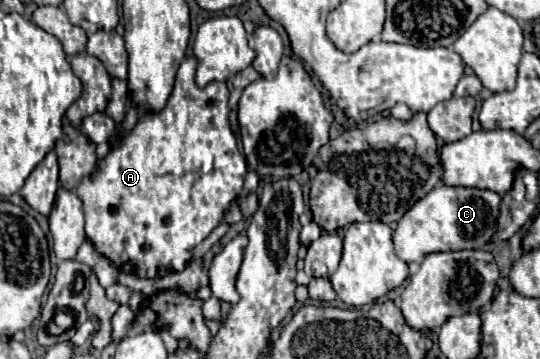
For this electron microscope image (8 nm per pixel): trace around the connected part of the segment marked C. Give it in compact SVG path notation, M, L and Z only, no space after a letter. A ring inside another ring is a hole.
M438 184L420 202L416 202L394 230L394 250L404 262L420 264L430 252L478 250L490 244L496 234L502 196L492 190Z

